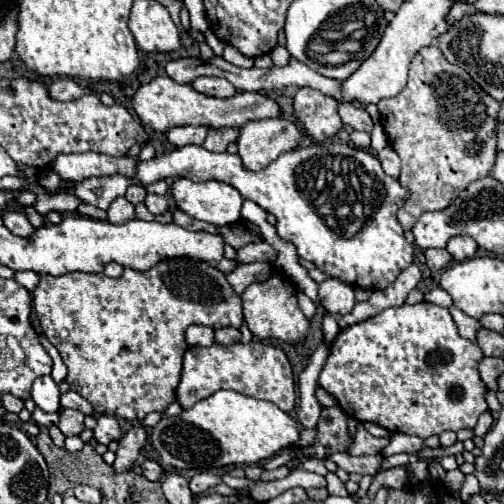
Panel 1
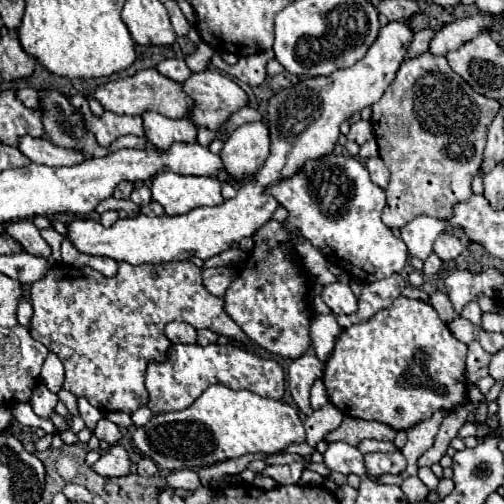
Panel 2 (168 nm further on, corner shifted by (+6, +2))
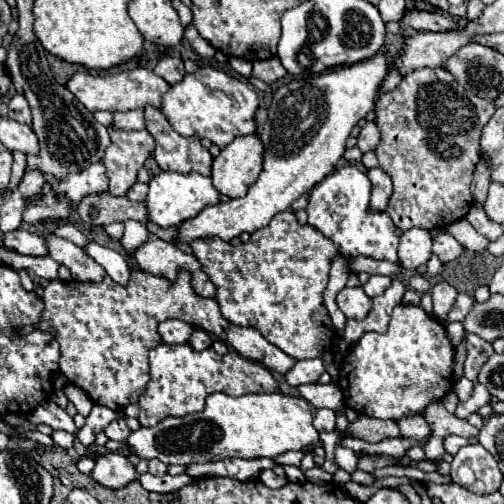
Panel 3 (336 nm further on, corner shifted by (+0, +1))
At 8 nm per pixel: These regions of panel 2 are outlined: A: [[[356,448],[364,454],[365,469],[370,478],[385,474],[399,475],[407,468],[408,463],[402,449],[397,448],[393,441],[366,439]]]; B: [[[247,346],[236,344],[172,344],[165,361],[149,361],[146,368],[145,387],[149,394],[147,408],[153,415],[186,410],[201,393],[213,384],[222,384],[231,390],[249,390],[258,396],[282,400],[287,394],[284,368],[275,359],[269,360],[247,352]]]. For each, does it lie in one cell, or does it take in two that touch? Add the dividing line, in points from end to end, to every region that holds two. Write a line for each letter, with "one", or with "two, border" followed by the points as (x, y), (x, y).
A: two, border (401, 453), (397, 451), (364, 454)
B: one

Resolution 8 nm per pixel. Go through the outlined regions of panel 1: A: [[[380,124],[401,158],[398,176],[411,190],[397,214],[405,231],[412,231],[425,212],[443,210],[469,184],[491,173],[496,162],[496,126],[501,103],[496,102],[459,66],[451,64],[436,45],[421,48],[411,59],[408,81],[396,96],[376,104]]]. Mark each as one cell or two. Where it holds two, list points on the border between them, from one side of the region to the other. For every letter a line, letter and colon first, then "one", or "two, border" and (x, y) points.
A: one

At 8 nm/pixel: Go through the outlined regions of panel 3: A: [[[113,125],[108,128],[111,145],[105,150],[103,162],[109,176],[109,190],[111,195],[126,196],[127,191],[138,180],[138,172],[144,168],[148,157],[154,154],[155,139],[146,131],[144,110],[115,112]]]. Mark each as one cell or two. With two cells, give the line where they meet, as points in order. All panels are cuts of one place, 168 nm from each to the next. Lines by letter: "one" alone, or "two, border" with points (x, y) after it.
A: two, border (110, 127), (112, 126), (120, 130), (145, 129)

